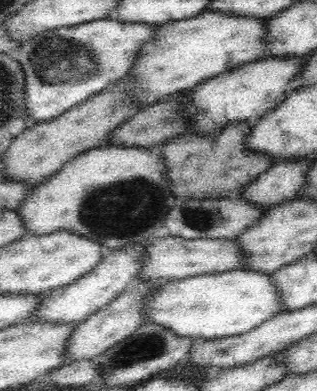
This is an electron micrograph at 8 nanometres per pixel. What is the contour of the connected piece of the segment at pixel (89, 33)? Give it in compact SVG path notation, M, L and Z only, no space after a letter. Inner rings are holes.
M103 18L39 32L19 47L18 62L25 72L27 120L46 122L87 102L107 86L123 82L141 47L161 25Z

